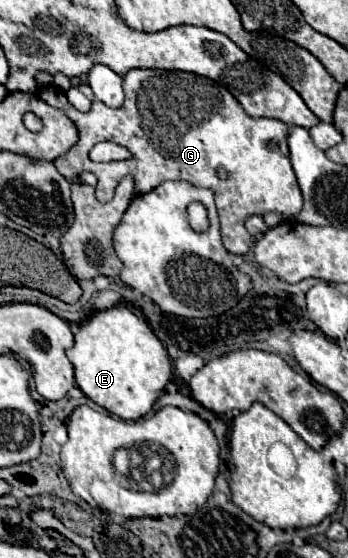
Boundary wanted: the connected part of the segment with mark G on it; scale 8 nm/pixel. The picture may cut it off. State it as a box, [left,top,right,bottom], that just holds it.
[38,68,302,254]

